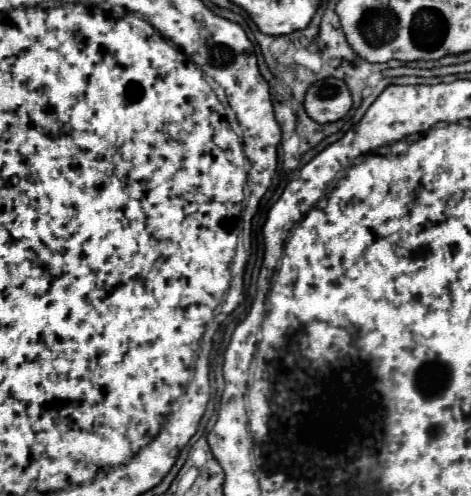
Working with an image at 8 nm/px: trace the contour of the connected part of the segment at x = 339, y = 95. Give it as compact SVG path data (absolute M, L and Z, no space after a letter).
M324 78L308 88L304 106L312 120L320 124L336 122L352 108L352 96L344 80Z

